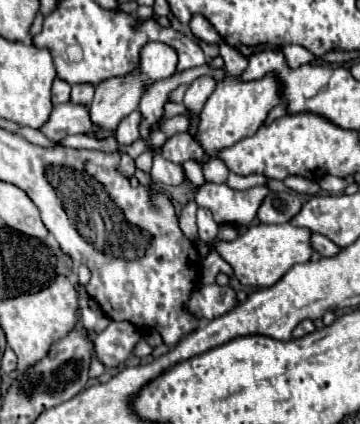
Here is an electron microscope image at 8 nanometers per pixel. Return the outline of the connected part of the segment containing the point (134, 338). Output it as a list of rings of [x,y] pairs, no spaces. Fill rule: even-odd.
[[[112,321],[94,341],[96,357],[110,369],[122,365],[140,341],[140,331],[130,321]]]

